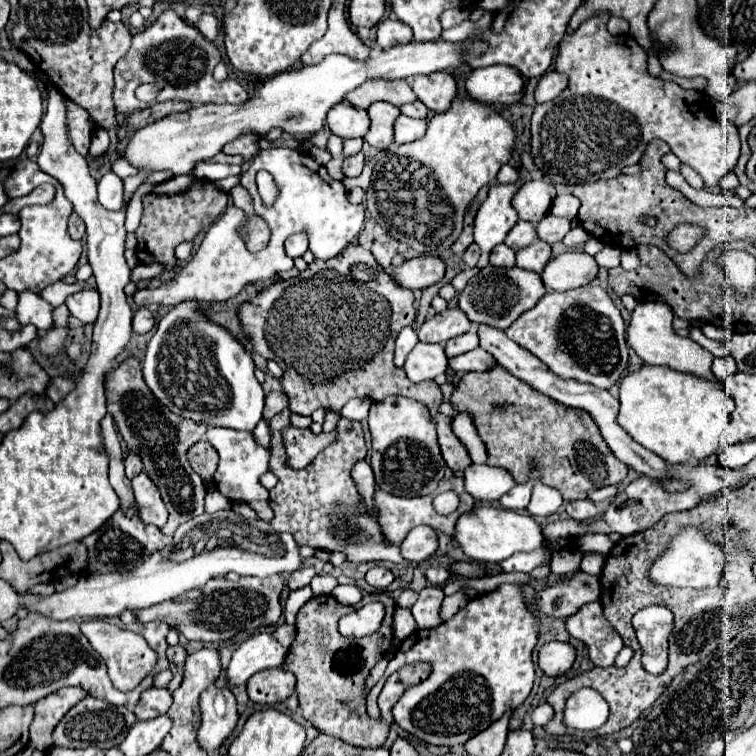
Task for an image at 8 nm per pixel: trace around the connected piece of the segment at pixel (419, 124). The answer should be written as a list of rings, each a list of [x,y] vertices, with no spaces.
[[[398,116],[396,124],[394,124],[394,140],[396,140],[396,144],[406,144],[406,142],[418,140],[424,136],[426,128],[428,128],[428,120]]]

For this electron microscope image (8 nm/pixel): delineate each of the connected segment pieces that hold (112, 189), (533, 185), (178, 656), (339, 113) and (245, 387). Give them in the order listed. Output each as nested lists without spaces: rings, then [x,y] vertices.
[[[108,172],[102,176],[102,180],[98,182],[98,200],[100,204],[104,204],[104,208],[108,210],[118,210],[118,200],[124,198],[124,184],[122,180],[114,174]]]
[[[532,180],[520,186],[520,190],[512,200],[512,206],[518,210],[520,220],[538,224],[550,212],[550,204],[554,198],[556,198],[556,188],[552,184]]]
[[[168,646],[166,656],[168,656],[168,662],[170,662],[168,670],[172,672],[172,680],[170,680],[170,684],[168,684],[168,690],[174,692],[174,690],[180,686],[180,682],[182,682],[182,670],[184,670],[186,652],[184,652],[182,646]]]
[[[348,102],[336,104],[328,112],[328,128],[340,138],[362,138],[368,132],[370,118],[366,110],[354,108]]]
[[[182,300],[176,304],[162,320],[158,322],[158,330],[148,342],[144,356],[144,380],[154,396],[172,412],[192,418],[196,422],[204,422],[208,426],[224,426],[234,430],[254,430],[262,418],[264,408],[264,390],[254,378],[254,360],[246,352],[246,348],[230,334],[228,328],[212,322],[198,300]]]

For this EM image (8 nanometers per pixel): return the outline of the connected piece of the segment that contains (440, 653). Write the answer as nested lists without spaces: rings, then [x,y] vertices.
[[[502,584],[494,592],[472,598],[466,608],[462,608],[454,618],[442,622],[438,628],[416,630],[412,636],[408,636],[402,642],[398,654],[390,660],[380,682],[374,684],[374,688],[367,695],[367,713],[370,717],[377,718],[379,711],[377,697],[390,674],[394,674],[400,666],[404,666],[408,662],[424,660],[424,662],[432,664],[432,674],[424,682],[408,688],[402,694],[402,698],[392,708],[394,720],[402,730],[410,732],[412,736],[416,736],[428,744],[448,746],[448,748],[452,748],[456,744],[464,744],[478,732],[486,730],[504,712],[514,710],[530,696],[530,690],[534,684],[532,650],[538,642],[538,636],[540,636],[540,618],[526,604],[522,586],[520,584]]]

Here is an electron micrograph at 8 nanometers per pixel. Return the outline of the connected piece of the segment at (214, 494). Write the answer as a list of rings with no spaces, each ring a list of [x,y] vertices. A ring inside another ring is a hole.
[[[208,488],[208,494],[206,494],[206,512],[208,514],[228,510],[230,506],[232,506],[232,502],[226,496],[222,496],[216,488]]]

